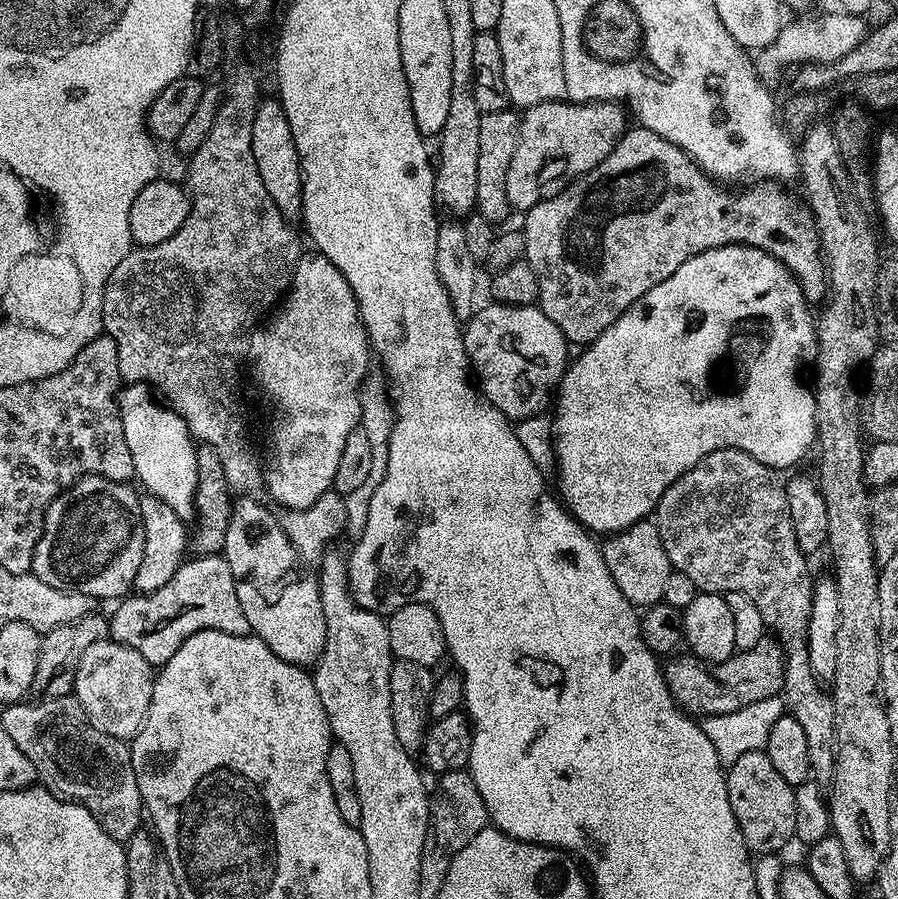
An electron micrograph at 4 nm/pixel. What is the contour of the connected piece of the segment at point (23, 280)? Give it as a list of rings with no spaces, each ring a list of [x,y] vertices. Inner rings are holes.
[[[35,252],[14,264],[2,302],[10,312],[11,321],[51,336],[61,336],[73,328],[83,298],[80,265],[69,253],[64,252],[58,261],[49,265],[42,252]]]

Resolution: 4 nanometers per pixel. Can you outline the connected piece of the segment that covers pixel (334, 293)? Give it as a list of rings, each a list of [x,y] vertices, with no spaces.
[[[315,250],[309,252],[309,256],[308,253],[301,255],[300,261],[296,264],[292,283],[289,284],[282,303],[275,309],[276,317],[265,328],[257,327],[246,340],[247,363],[252,363],[252,372],[256,375],[256,380],[260,383],[261,390],[268,395],[273,410],[276,411],[276,417],[272,420],[272,453],[269,454],[268,464],[266,460],[266,467],[262,472],[262,484],[265,489],[268,487],[269,494],[284,510],[299,510],[314,506],[314,502],[318,502],[318,498],[322,498],[332,488],[334,474],[338,471],[338,457],[342,454],[342,446],[346,446],[346,434],[357,428],[362,420],[362,403],[360,404],[360,396],[356,391],[359,390],[360,383],[368,372],[368,356],[370,357],[368,336],[364,332],[364,323],[360,321],[360,311],[346,278],[342,278],[342,272],[338,270],[338,266],[334,266],[334,262],[330,262],[330,258],[320,255]]]

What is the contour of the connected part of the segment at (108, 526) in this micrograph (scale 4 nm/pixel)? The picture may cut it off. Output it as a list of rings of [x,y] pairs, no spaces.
[[[89,474],[81,476],[71,488],[55,496],[44,511],[44,529],[34,550],[32,575],[50,586],[67,592],[81,592],[97,601],[127,597],[133,591],[132,583],[142,563],[144,549],[140,496],[132,486],[128,482]]]

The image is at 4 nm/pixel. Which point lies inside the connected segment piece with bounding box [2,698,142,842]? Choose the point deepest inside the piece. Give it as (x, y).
(78, 762)

